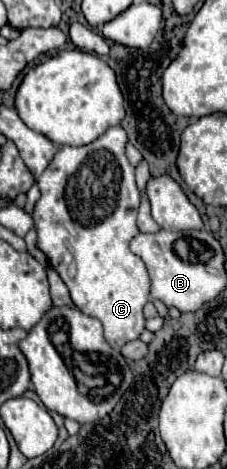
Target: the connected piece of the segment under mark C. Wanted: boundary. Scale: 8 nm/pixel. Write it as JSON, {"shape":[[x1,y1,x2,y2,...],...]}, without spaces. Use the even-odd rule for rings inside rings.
{"shape":[[111,127,89,145,61,147,45,173,37,179,41,197,33,211,33,221,37,227,37,247,45,253,49,265,69,287,75,307,91,317,97,317,103,323,105,341,113,349,121,349,125,343,139,339,145,329,143,307,149,299,147,269,143,261,129,249,129,241,139,233,139,189,135,185,135,169,125,155,127,141,129,137,123,127]]}

